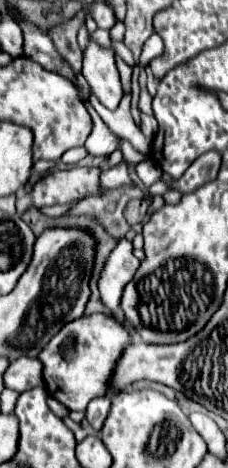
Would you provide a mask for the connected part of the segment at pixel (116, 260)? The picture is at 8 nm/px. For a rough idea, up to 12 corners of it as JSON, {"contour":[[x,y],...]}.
{"contour":[[122,239],[108,255],[98,279],[102,303],[128,329],[120,311],[124,285],[138,259]]}

